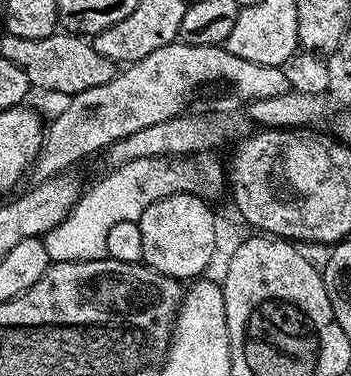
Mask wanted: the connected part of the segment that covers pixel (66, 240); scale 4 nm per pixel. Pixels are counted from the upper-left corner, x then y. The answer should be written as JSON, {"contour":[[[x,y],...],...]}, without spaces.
{"contour":[[[216,156],[209,157],[204,174],[195,166],[195,161],[187,157],[158,157],[130,160],[116,169],[109,169],[105,178],[100,178],[92,187],[81,193],[79,201],[58,224],[45,234],[44,247],[52,262],[81,262],[82,260],[102,260],[108,257],[106,239],[113,224],[121,220],[139,222],[142,212],[166,196],[185,192],[206,192],[216,196],[226,190],[226,166]]]}

